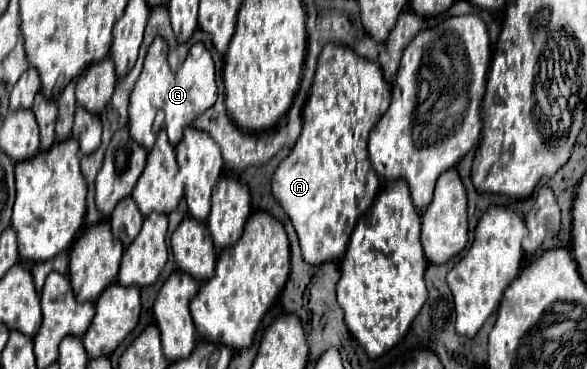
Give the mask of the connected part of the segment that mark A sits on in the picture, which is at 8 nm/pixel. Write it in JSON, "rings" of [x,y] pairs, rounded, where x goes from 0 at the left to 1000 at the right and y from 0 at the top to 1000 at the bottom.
{"rings":[[[557,117],[543,149],[530,252],[516,290],[516,355],[496,415],[475,442],[465,474],[465,528],[492,583],[523,713],[578,707],[591,675],[608,593],[632,561],[649,496],[625,420],[625,371],[666,279],[666,230],[656,220],[646,176],[622,165],[601,133],[578,117]]]}

